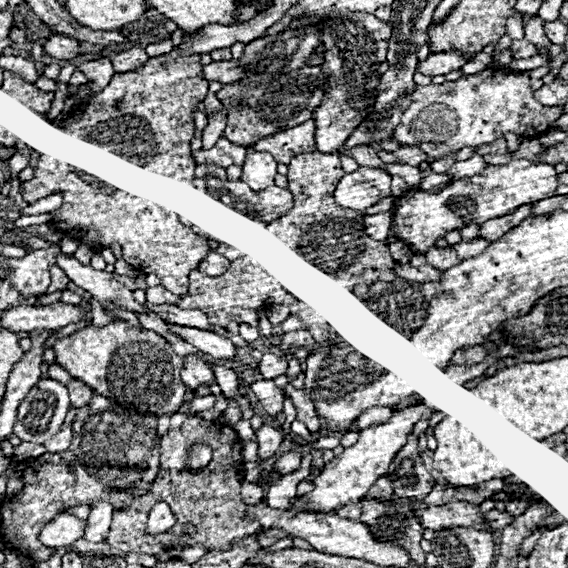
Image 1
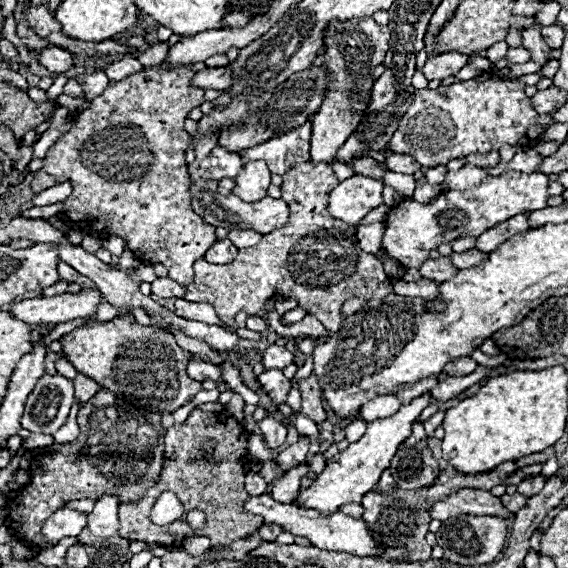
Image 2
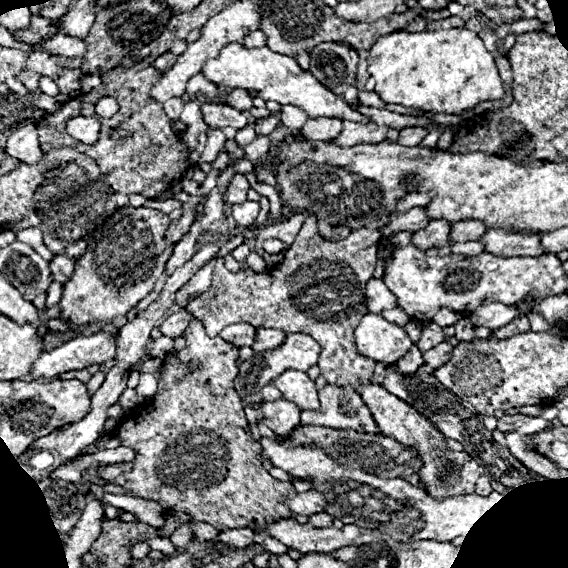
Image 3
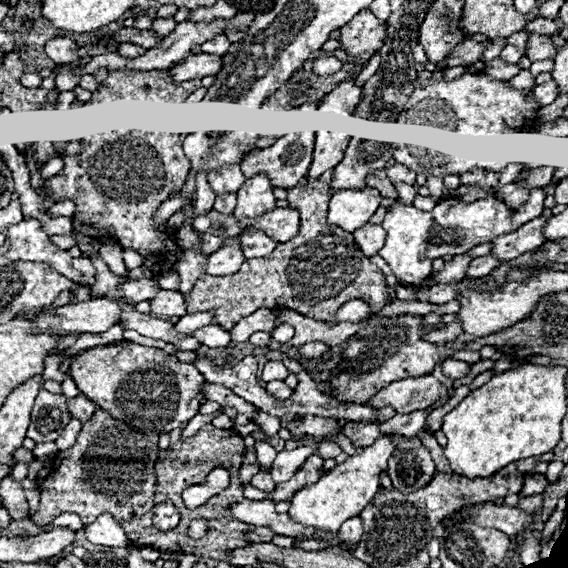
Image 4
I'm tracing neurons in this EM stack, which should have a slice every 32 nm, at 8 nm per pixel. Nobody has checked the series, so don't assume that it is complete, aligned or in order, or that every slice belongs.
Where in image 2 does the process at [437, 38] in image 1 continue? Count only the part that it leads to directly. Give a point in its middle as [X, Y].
[481, 21]

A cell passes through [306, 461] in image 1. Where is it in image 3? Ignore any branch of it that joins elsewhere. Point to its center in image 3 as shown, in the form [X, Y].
[198, 85]

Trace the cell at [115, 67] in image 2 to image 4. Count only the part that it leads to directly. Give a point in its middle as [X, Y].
[130, 52]

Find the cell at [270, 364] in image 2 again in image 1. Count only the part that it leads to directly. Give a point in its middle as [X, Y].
[272, 365]

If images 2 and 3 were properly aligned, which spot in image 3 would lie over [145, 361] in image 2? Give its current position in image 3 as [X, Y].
[128, 266]

